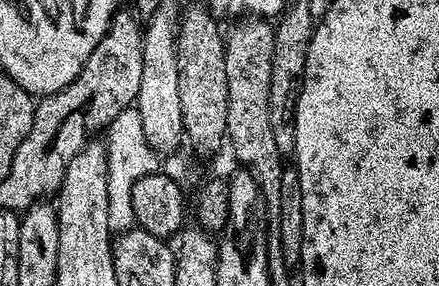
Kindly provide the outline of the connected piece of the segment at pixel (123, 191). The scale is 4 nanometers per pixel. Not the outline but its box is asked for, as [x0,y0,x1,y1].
[104,108,160,232]

